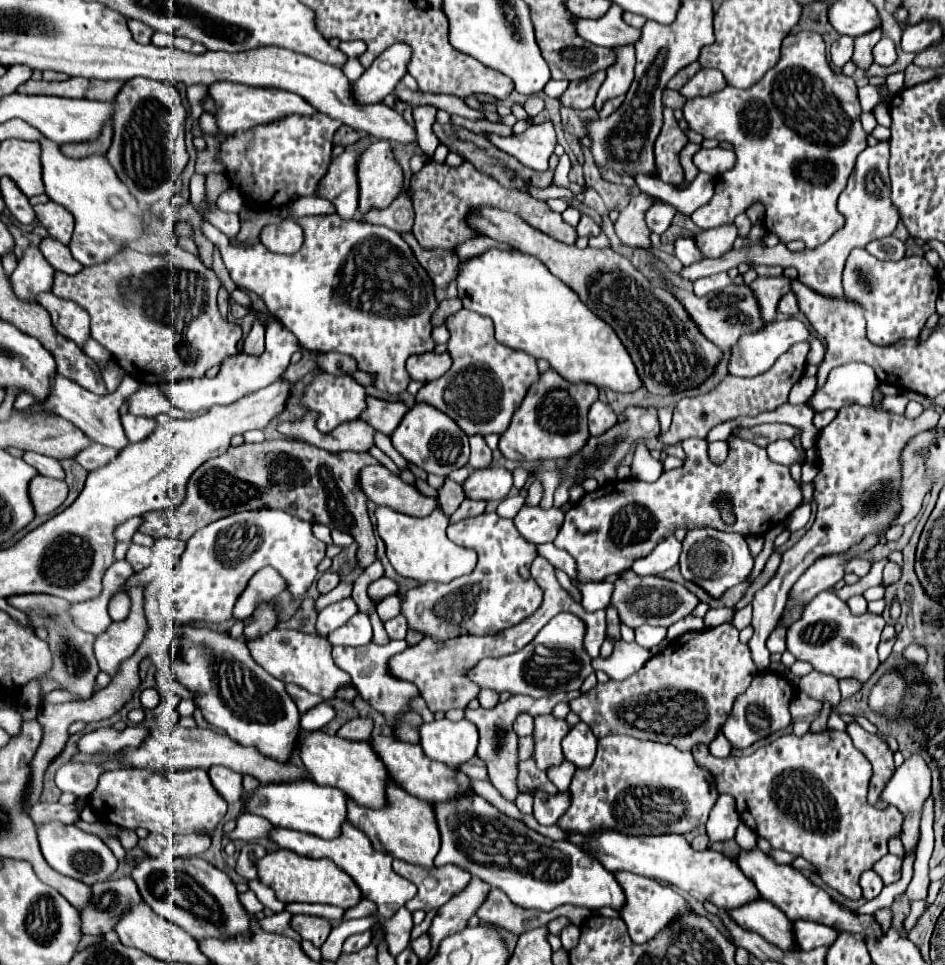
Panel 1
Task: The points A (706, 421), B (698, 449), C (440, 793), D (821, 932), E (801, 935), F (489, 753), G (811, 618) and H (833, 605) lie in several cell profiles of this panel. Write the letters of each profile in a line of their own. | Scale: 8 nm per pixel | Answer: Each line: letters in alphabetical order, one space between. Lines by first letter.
A
B
C
D E
F
G H

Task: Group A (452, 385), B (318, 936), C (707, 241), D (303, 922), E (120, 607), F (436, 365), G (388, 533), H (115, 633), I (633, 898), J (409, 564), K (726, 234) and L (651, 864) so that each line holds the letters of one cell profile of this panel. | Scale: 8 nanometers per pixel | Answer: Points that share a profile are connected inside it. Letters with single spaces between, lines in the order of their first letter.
A
B D
C K
E
F
G J
H
I
L

